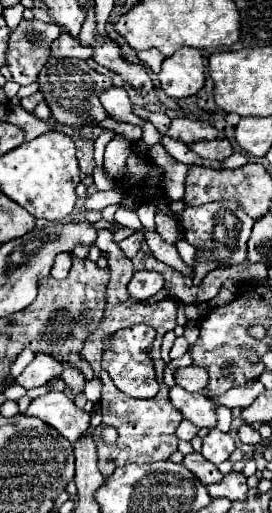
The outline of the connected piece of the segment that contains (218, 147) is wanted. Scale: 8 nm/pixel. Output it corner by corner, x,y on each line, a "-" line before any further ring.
201,140
199,144
189,144
189,148
193,152
197,152
199,156
203,158
209,158
209,160
225,160
233,154
233,148
229,144
229,140

